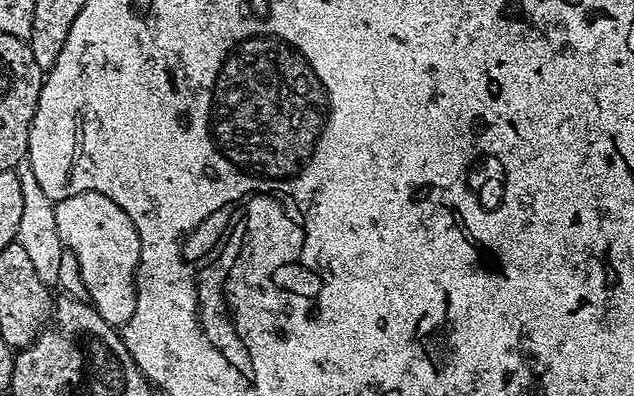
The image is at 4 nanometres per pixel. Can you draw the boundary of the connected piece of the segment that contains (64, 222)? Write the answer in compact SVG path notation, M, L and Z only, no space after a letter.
M99 192L76 193L54 203L53 210L61 243L77 258L90 303L110 326L123 328L138 303L137 268L142 245L134 222L123 208Z

